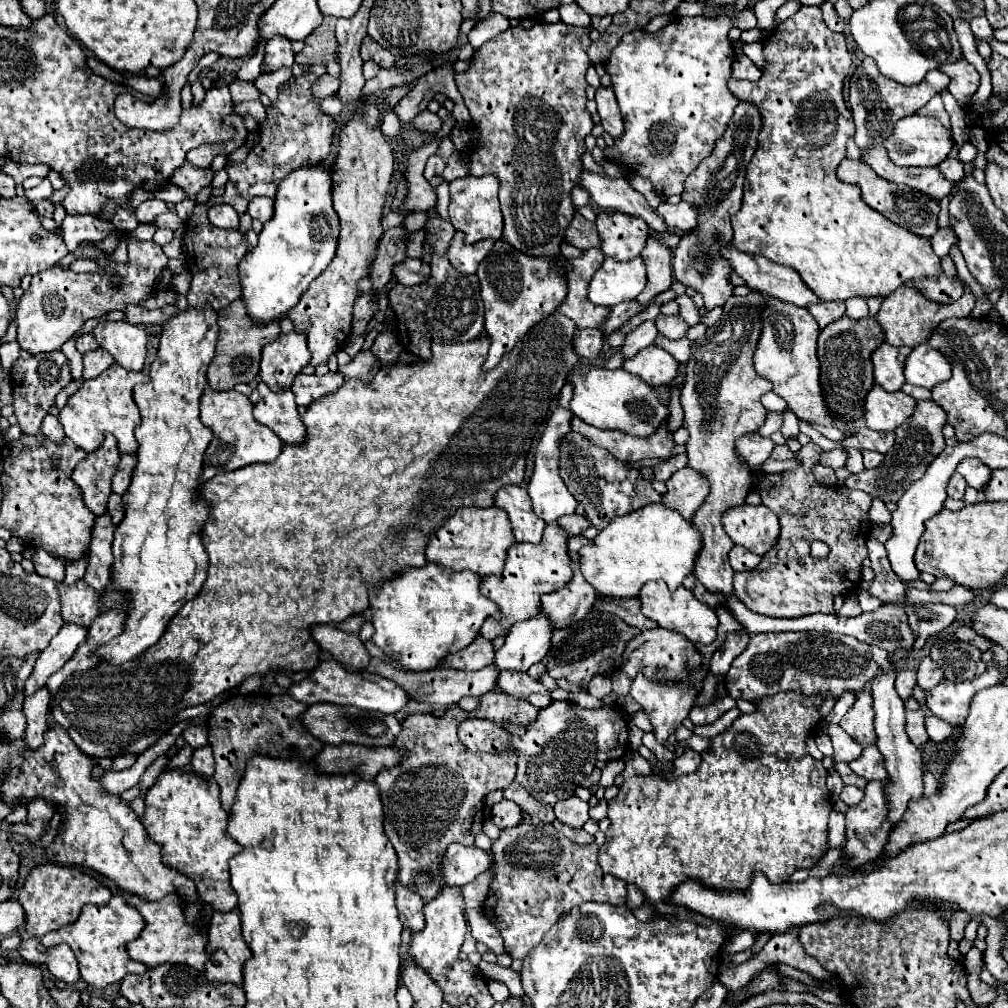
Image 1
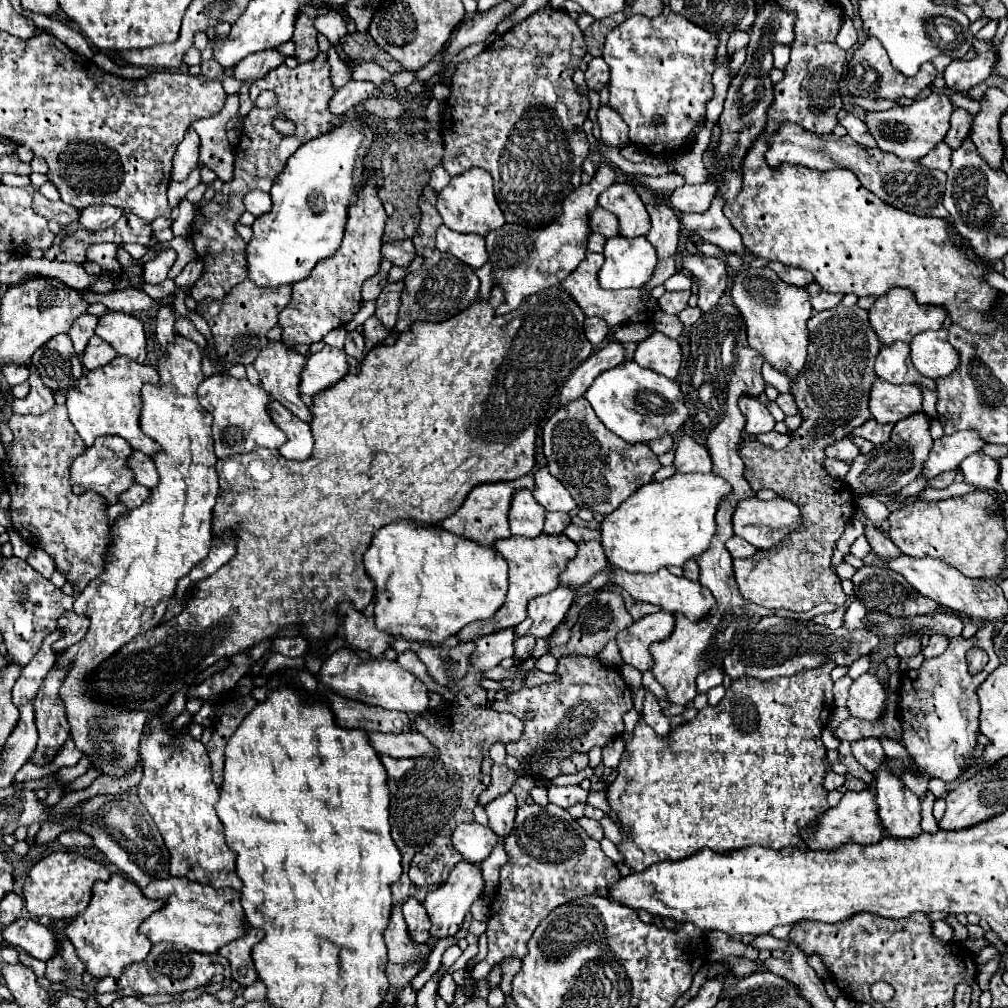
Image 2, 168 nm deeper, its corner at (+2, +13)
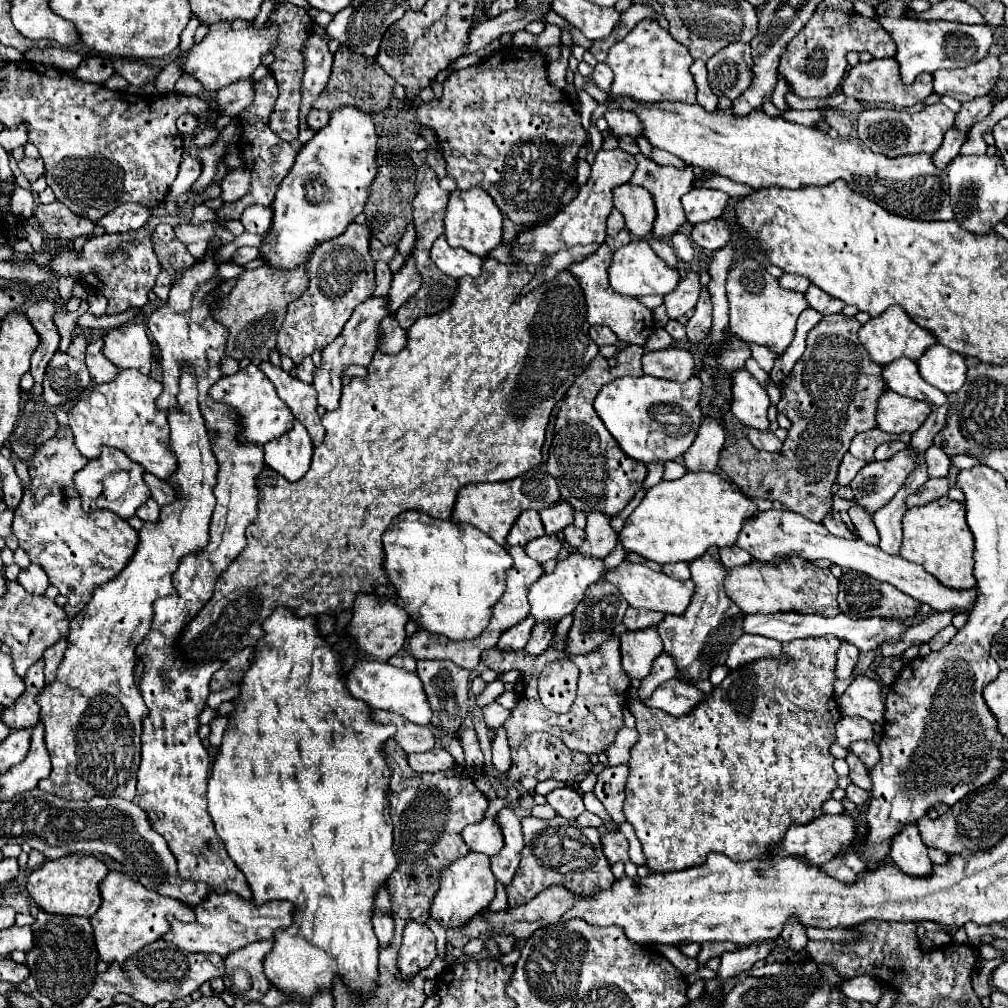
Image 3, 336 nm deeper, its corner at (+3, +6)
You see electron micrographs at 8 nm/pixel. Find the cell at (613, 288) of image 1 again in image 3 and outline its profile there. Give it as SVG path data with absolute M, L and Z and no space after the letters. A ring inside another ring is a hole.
M632 239L628 245L620 247L614 253L614 261L610 265L610 285L620 295L640 297L640 295L668 295L680 283L678 269L668 267L648 245L646 239Z

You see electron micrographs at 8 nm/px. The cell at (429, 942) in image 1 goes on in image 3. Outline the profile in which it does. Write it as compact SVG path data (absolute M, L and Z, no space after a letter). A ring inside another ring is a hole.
M468 853L456 859L452 865L444 867L440 877L440 889L434 897L430 915L436 921L440 921L444 929L458 929L472 915L480 913L490 905L490 901L494 899L494 885L496 885L496 879L490 871L490 857L484 857L482 853Z

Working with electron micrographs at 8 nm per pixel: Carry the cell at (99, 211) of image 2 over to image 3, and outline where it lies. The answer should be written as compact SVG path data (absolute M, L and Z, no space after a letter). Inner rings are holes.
M122 203L114 211L110 211L106 217L102 217L98 223L108 233L124 233L130 229L140 229L148 219L152 217L152 209L136 203Z

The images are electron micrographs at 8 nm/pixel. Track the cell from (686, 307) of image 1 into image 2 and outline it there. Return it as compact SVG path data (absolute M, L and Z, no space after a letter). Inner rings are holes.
M677 272L675 276L671 276L669 280L665 280L665 284L663 284L669 292L681 292L681 290L691 290L691 286L693 286L693 282L691 282L691 278L689 276L685 276L685 274L681 274L681 272Z

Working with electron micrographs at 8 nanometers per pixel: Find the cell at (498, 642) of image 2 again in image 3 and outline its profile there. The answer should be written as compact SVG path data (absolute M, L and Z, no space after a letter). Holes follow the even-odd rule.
M528 615L522 623L518 623L512 629L502 633L502 637L498 641L498 649L502 649L502 651L520 651L520 649L524 649L524 645L528 643L528 637L532 633L532 627L534 627L534 621L532 621L532 615Z

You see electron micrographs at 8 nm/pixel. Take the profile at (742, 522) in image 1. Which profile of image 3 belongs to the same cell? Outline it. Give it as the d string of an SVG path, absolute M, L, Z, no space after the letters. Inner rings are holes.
M770 509L770 511L758 513L758 517L754 517L754 519L748 519L738 535L736 545L740 549L748 551L752 555L752 559L760 561L760 563L776 563L776 561L780 561L784 557L792 557L792 555L804 557L808 561L828 559L830 563L836 563L840 567L866 573L878 581L886 581L886 583L898 587L900 591L904 591L906 595L914 597L916 601L928 603L932 607L932 611L946 611L946 609L962 611L962 609L968 609L976 601L976 589L956 591L956 589L944 587L928 571L924 571L922 565L910 563L902 557L888 555L878 545L868 545L862 539L836 537L836 535L828 533L828 529L822 523L814 523L792 511Z

